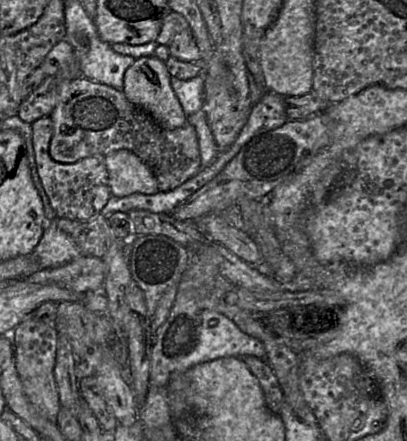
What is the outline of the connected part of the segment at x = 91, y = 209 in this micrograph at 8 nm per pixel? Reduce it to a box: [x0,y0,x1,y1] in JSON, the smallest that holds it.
[31,117,111,221]

